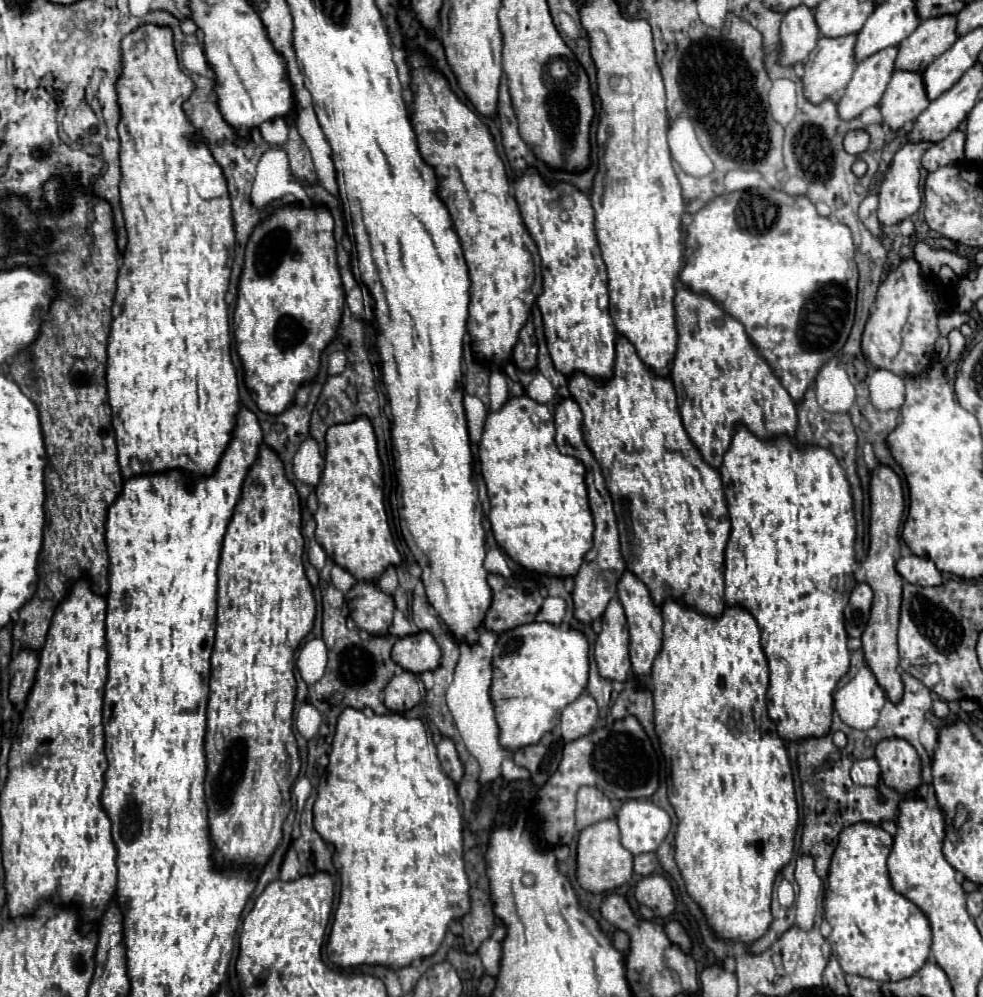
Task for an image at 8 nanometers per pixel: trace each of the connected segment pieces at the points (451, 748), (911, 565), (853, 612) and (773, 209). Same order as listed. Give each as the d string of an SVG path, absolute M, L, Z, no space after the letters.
M441 739L441 743L437 745L437 753L439 753L439 761L441 761L441 767L445 771L445 775L453 781L453 783L459 783L461 777L463 777L463 765L459 761L459 755L455 751L455 745L451 739Z
M909 555L909 557L901 557L897 561L897 571L901 573L901 577L913 585L919 587L929 587L929 585L941 585L943 577L937 571L935 563L929 557L917 557L917 555Z
M867 583L855 585L855 589L849 595L849 605L845 607L845 629L849 637L861 637L869 619L871 601L873 601L871 587Z
M753 189L753 191L735 191L735 193L725 193L713 201L709 201L703 209L699 209L693 215L691 225L687 227L687 237L685 237L685 267L679 273L679 281L683 285L687 285L693 293L701 293L711 297L725 313L729 313L733 319L741 321L751 343L757 347L759 355L769 363L769 367L773 369L773 373L777 375L777 379L781 381L781 385L787 389L787 393L791 395L791 399L795 403L801 403L805 397L805 391L809 389L809 385L815 381L817 371L829 361L833 359L839 349L845 345L851 325L853 325L853 315L855 315L855 297L857 297L857 265L853 259L853 239L851 239L851 231L849 227L841 225L841 223L833 223L827 217L817 215L815 205L807 199L807 197L791 197L783 191L777 189Z

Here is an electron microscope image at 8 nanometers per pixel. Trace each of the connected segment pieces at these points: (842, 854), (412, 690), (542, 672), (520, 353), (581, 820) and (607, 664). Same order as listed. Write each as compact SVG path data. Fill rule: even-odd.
M855 823L839 833L839 843L831 857L825 919L833 927L829 945L845 973L869 977L873 981L901 981L915 975L931 951L931 927L917 905L893 891L887 857L893 837L879 825Z
M405 671L401 675L395 675L387 687L385 687L385 707L395 713L403 713L407 709L413 709L421 701L419 691L419 677Z
M527 623L515 627L513 631L503 631L497 637L497 647L493 651L493 677L491 677L491 701L495 705L495 721L499 725L501 747L515 753L517 749L537 745L541 737L557 727L559 713L573 703L587 687L589 671L589 645L581 631L561 629L551 623Z
M527 321L519 335L519 343L513 351L513 363L519 371L535 371L537 369L537 341L533 331L533 321Z
M581 787L577 793L577 829L583 831L605 819L613 819L615 809L611 801L597 787Z
M611 599L603 613L603 631L595 643L599 675L609 681L625 681L631 671L629 631L619 599Z

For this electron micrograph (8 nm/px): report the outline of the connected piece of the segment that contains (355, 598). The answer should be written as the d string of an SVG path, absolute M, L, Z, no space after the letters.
M357 581L353 589L345 595L349 617L355 625L369 635L387 635L395 611L395 603L391 595L385 595L377 589L375 583Z

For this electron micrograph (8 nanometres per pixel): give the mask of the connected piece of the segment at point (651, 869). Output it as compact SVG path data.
M643 853L635 857L635 873L637 875L651 875L657 871L657 855L655 853Z

